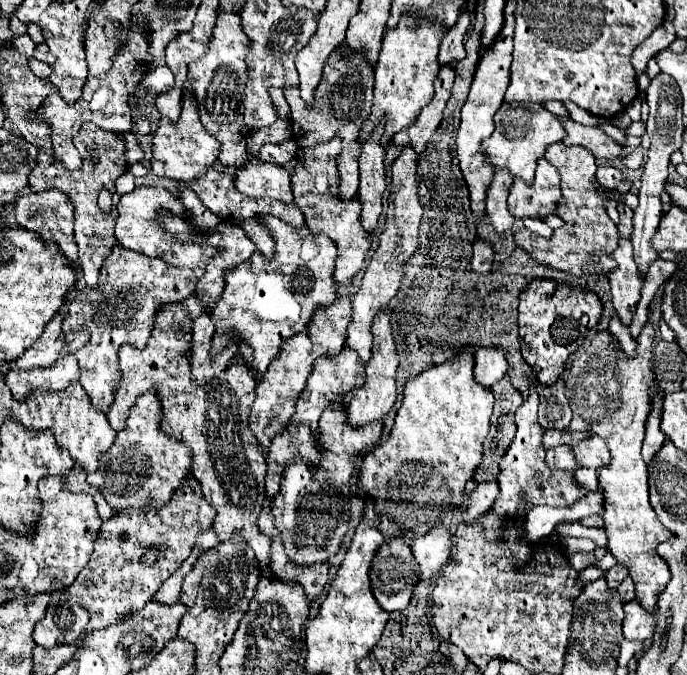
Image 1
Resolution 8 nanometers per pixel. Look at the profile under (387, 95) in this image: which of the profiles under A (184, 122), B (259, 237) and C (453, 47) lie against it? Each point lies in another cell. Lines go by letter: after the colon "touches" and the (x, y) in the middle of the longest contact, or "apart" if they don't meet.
A: apart
B: apart
C: touches (438, 50)

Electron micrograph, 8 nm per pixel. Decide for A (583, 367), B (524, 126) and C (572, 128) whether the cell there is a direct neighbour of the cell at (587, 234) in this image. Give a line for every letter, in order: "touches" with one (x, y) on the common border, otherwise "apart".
A: apart
B: touches (550, 145)
C: touches (579, 146)

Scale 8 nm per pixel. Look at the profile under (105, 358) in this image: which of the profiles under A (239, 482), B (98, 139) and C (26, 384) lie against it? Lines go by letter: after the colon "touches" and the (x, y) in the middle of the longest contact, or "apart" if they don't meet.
A: touches (134, 346)
B: touches (100, 269)
C: touches (78, 366)

